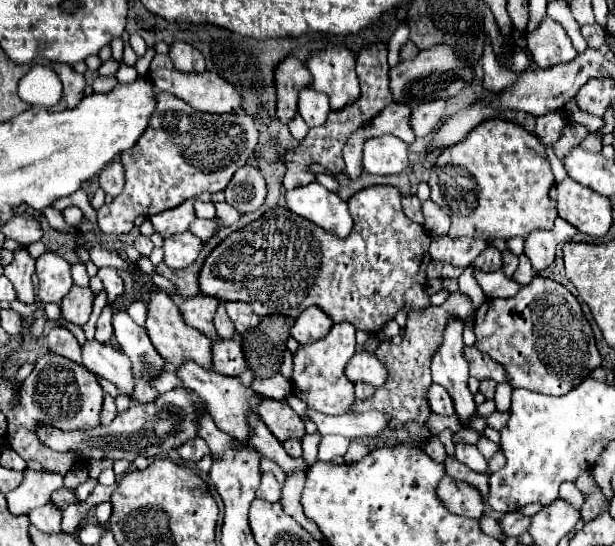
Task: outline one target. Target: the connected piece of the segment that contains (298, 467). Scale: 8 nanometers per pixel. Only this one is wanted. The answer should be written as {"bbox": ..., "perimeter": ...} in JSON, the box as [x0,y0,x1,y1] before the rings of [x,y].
{"bbox":[250,415,306,473],"perimeter":[[[250,415],[250,423],[254,427],[254,435],[250,439],[250,445],[256,447],[262,455],[276,461],[286,473],[292,471],[306,471],[306,463],[302,459],[292,459],[284,449],[282,443],[268,431],[268,427],[260,421],[258,415]]]}

